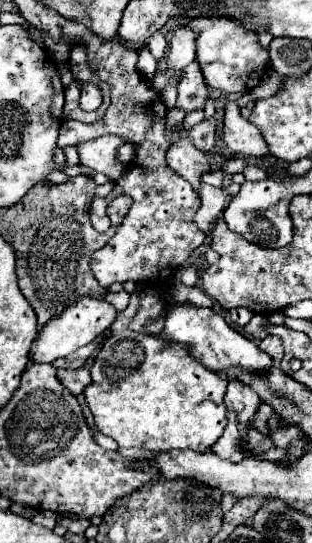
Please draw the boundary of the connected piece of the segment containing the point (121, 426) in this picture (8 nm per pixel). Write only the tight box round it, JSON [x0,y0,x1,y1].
[85,309,227,453]

